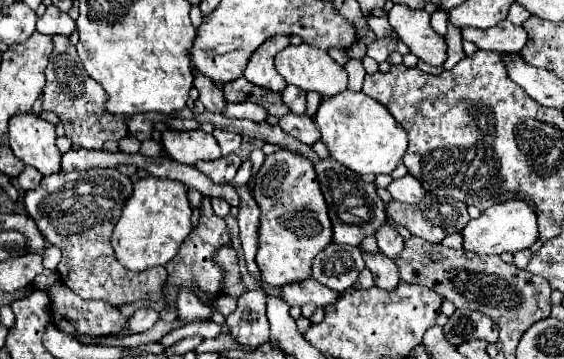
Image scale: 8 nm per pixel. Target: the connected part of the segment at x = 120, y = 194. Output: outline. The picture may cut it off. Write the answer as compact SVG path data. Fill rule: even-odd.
M94 168L86 172L58 172L44 176L40 186L24 196L24 206L42 236L62 250L62 262L58 264L62 282L84 300L104 300L112 306L122 306L138 300L158 302L162 298L166 270L150 268L138 274L126 270L116 260L110 246L112 228L132 190L132 180L116 168Z

